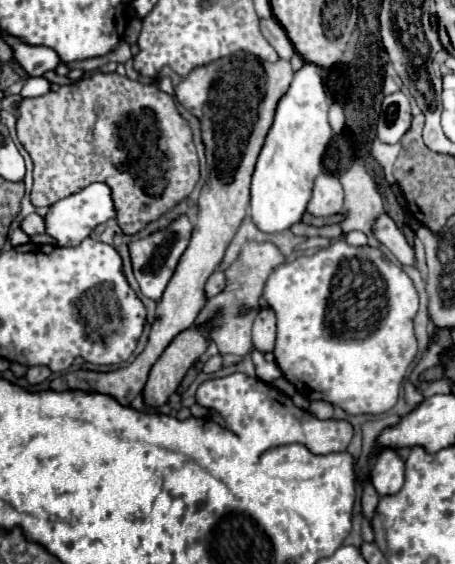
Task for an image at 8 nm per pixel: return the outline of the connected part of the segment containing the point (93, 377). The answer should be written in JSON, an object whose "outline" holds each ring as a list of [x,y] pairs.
{"outline":[[[234,57],[216,59],[208,65],[196,67],[188,77],[176,87],[176,99],[202,121],[202,139],[206,145],[208,169],[214,173],[214,179],[208,179],[202,187],[198,199],[198,223],[194,227],[190,245],[180,257],[180,263],[158,303],[156,321],[150,329],[146,349],[128,365],[108,373],[96,371],[70,371],[66,375],[56,375],[50,381],[50,389],[82,389],[92,393],[106,393],[118,399],[122,405],[130,401],[144,389],[148,373],[168,343],[184,329],[192,327],[198,311],[206,303],[204,283],[218,267],[228,243],[236,235],[246,209],[250,203],[250,177],[254,171],[256,157],[264,145],[264,137],[272,125],[274,109],[278,97],[286,91],[286,85],[292,81],[290,61],[278,59],[276,63],[260,61],[236,61]]]}

